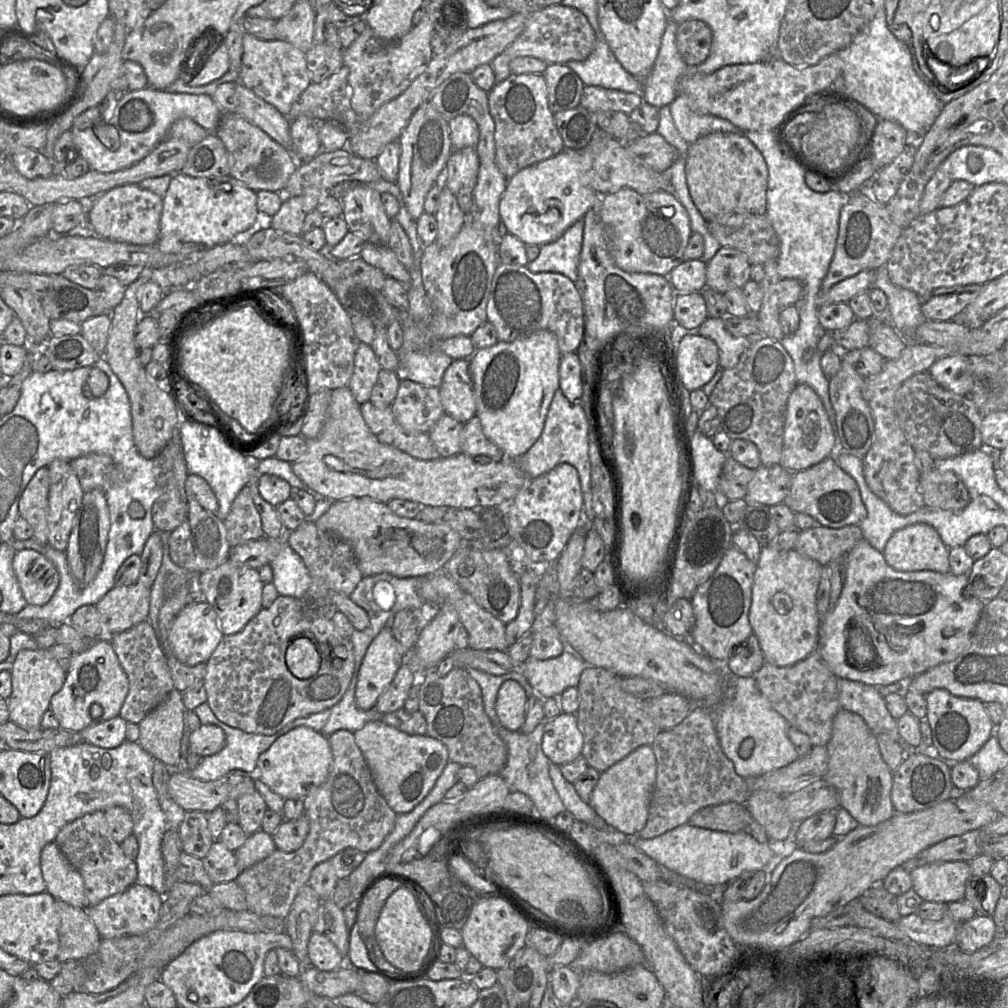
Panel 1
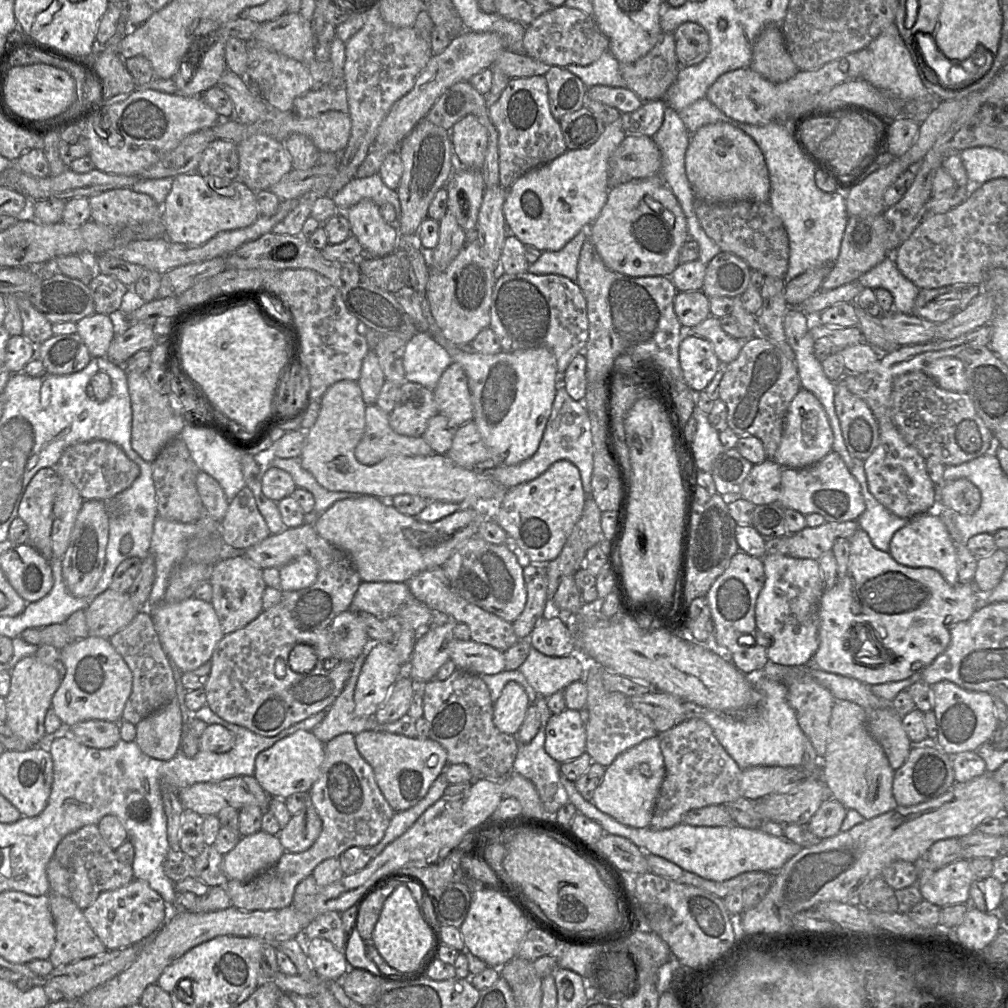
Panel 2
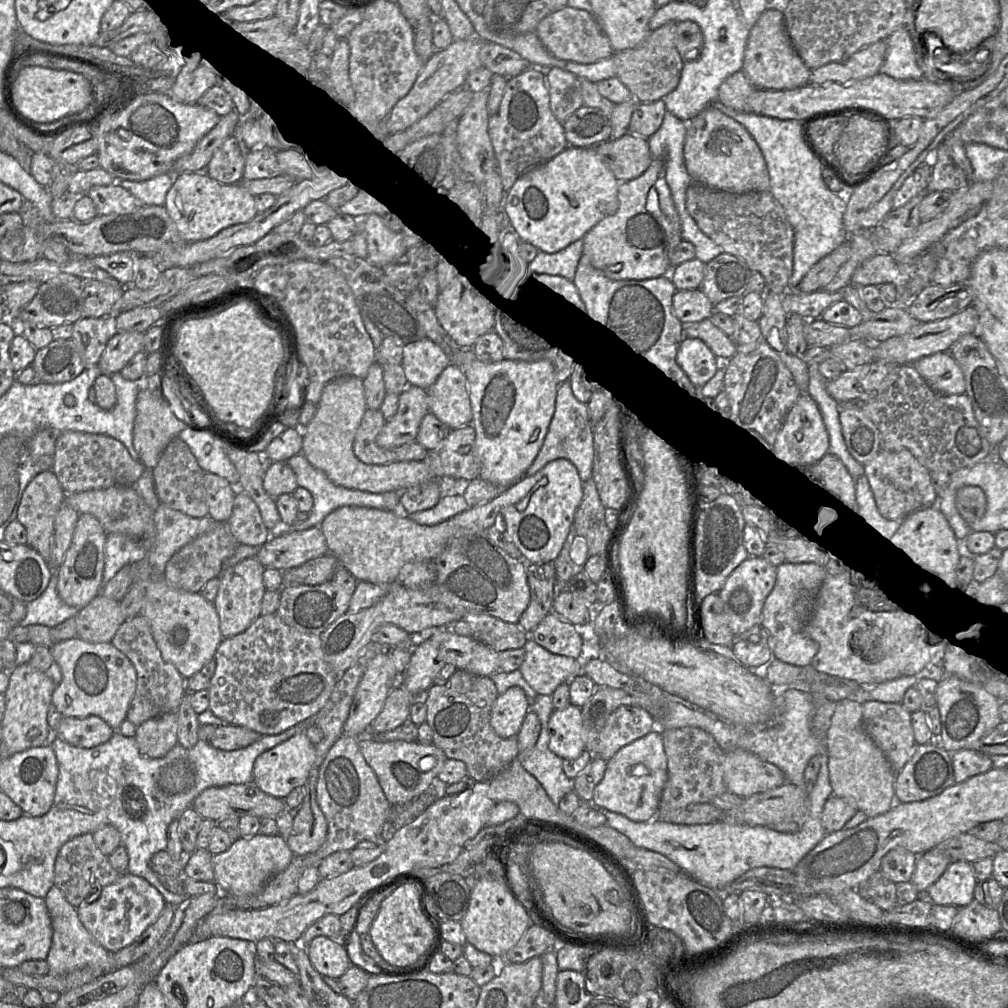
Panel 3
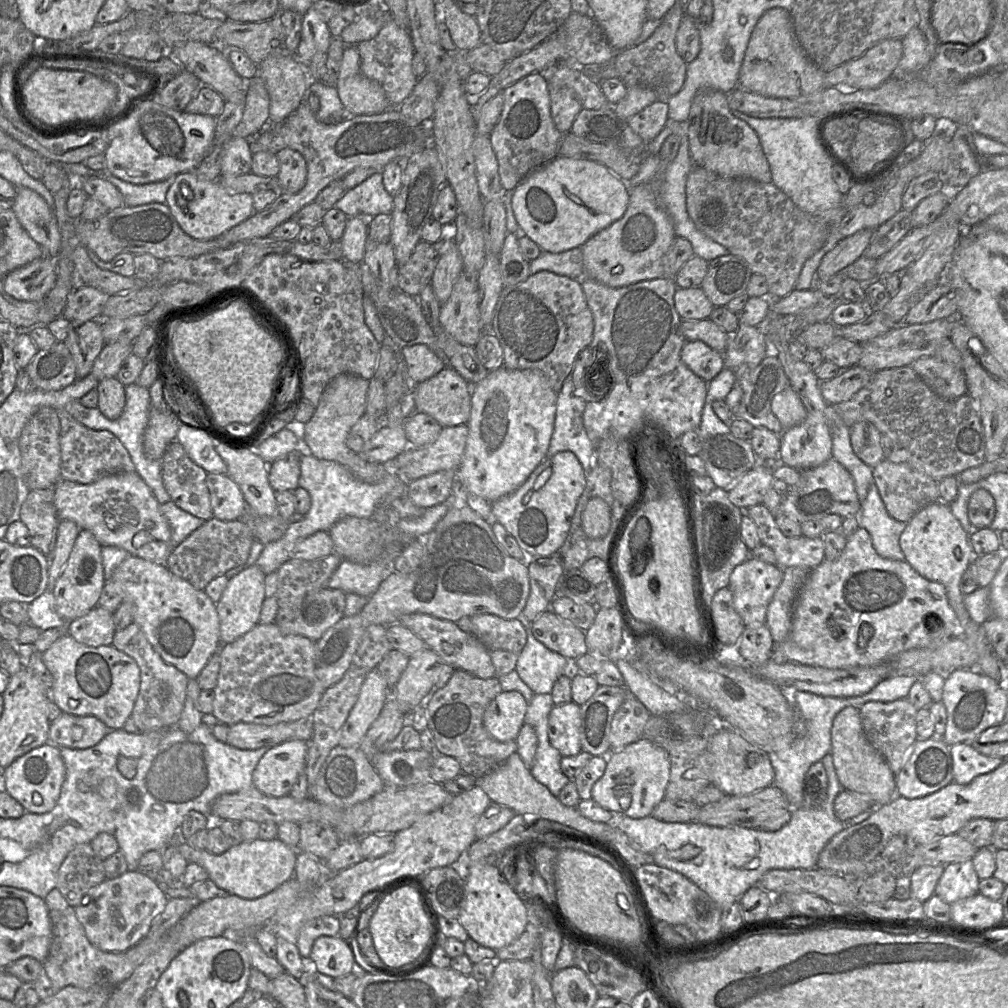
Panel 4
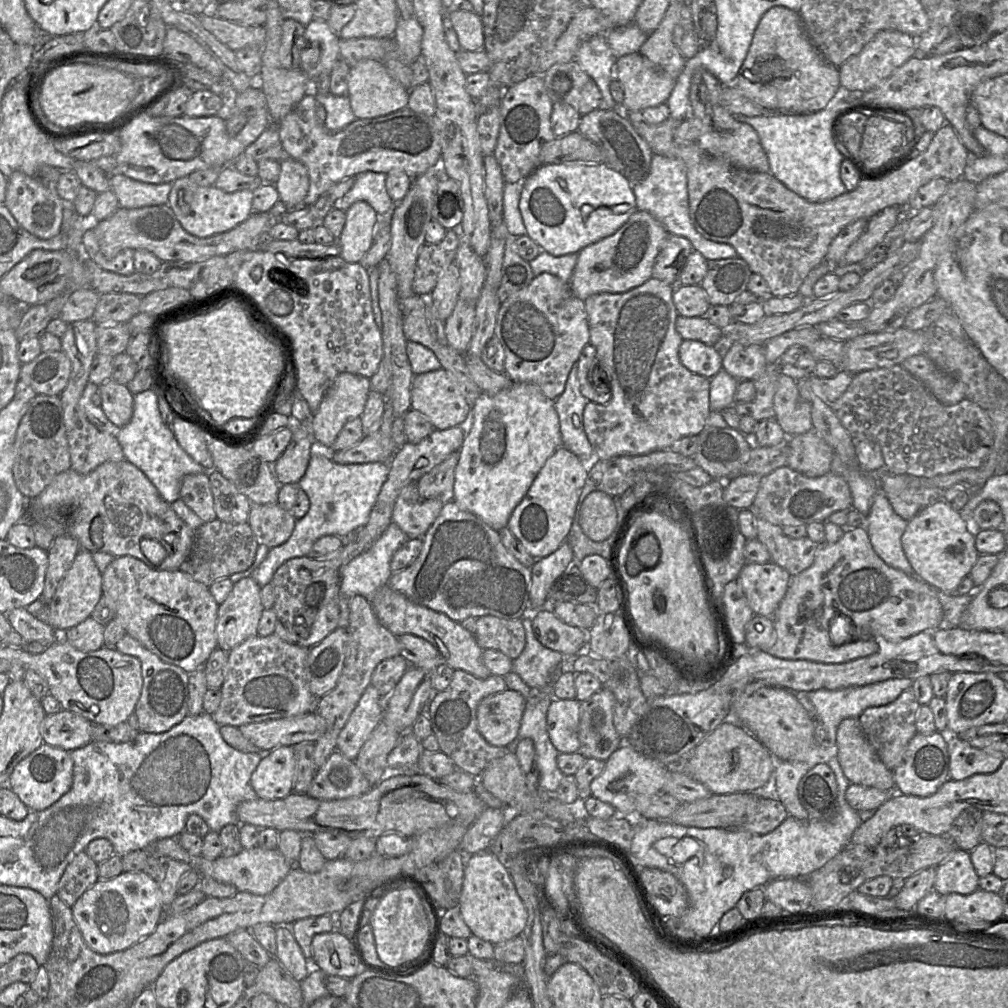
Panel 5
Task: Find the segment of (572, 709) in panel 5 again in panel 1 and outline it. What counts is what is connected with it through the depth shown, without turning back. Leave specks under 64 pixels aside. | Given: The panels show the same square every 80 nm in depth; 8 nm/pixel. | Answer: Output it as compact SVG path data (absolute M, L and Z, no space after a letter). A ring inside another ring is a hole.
M560 713L546 722L541 748L550 763L562 766L577 760L582 754L583 735L575 714Z

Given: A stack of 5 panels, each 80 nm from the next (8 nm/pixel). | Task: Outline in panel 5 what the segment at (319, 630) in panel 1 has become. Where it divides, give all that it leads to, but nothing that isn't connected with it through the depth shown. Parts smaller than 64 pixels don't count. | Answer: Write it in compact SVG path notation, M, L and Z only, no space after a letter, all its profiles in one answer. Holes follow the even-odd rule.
M275 633L265 637L256 634L230 650L223 684L220 687L221 702L213 714L214 720L219 725L240 727L249 723L292 717L315 711L318 698L310 692L306 677L308 652L309 649L287 643Z

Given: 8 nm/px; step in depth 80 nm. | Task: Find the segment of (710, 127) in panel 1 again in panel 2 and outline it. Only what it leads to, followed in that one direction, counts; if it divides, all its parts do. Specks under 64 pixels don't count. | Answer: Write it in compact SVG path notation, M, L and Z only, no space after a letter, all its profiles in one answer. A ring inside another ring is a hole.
M706 98L697 100L678 113L690 134L708 124L724 122L732 125L732 118L726 116Z

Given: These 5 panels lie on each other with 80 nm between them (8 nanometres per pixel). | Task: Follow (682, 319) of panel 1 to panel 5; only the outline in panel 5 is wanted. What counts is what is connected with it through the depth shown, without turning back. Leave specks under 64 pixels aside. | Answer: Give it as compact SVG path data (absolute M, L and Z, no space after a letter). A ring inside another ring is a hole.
M701 285L674 286L673 303L678 315L704 317L710 307L708 296Z

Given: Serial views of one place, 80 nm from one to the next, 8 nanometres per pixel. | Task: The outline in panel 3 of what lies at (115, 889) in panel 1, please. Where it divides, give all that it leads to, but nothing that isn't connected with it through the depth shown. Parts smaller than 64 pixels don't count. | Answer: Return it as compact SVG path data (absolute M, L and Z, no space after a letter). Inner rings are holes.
M86 833L67 841L59 850L54 867L54 885L56 885L67 901L78 908L83 903L92 903L96 900L102 888L114 883L121 876L110 864L109 856L104 855L94 842L93 833Z

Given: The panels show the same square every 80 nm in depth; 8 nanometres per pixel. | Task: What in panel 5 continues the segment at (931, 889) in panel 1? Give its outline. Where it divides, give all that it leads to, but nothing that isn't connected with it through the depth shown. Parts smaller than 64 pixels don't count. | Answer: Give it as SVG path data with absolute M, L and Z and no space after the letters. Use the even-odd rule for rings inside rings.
M956 848L936 867L933 889L943 897L950 893L969 895L979 888L979 878L970 852Z

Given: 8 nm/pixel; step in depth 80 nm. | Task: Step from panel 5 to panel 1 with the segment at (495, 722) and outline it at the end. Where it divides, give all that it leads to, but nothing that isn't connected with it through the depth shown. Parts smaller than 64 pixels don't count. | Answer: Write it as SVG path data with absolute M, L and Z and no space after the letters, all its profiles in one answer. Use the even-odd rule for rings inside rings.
M507 680L500 686L495 702L495 711L500 724L509 731L520 731L527 708L527 696L521 685Z

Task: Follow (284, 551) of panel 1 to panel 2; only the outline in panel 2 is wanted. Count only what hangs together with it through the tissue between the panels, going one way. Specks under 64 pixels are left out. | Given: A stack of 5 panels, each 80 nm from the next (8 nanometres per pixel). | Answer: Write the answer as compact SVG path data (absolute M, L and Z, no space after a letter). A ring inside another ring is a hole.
M304 554L279 568L281 591L295 591L312 585L318 575L318 565L315 559Z

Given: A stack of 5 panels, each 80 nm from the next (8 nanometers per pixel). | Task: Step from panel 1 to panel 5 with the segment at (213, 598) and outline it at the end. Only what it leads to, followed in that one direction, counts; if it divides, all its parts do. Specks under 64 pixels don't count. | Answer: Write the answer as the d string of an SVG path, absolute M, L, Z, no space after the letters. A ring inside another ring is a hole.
M245 577L235 582L225 601L218 607L216 624L218 647L230 651L258 634L263 611L261 586L253 577Z

